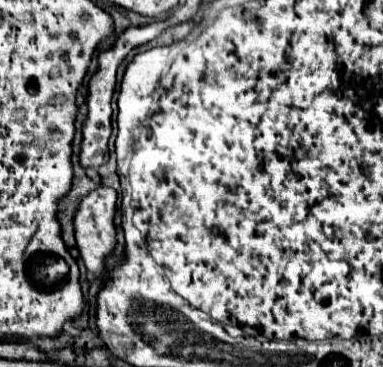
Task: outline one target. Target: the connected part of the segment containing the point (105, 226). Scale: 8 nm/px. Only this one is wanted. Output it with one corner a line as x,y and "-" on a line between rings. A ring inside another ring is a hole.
98,186
88,196
82,198
78,210
74,214
74,234
80,256
90,274
102,276
104,272
104,258
114,250
116,244
116,228
114,228
114,214
116,214
116,192
106,186

